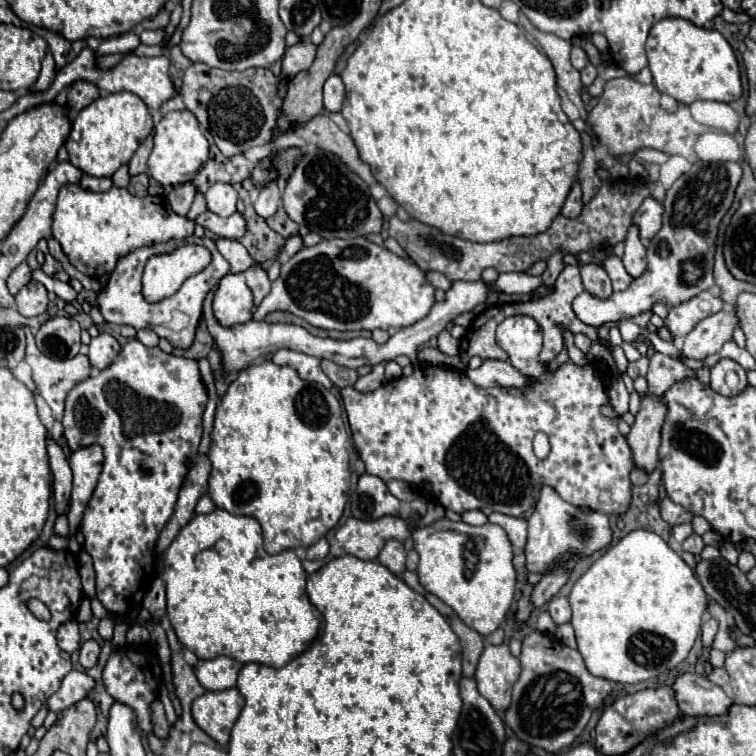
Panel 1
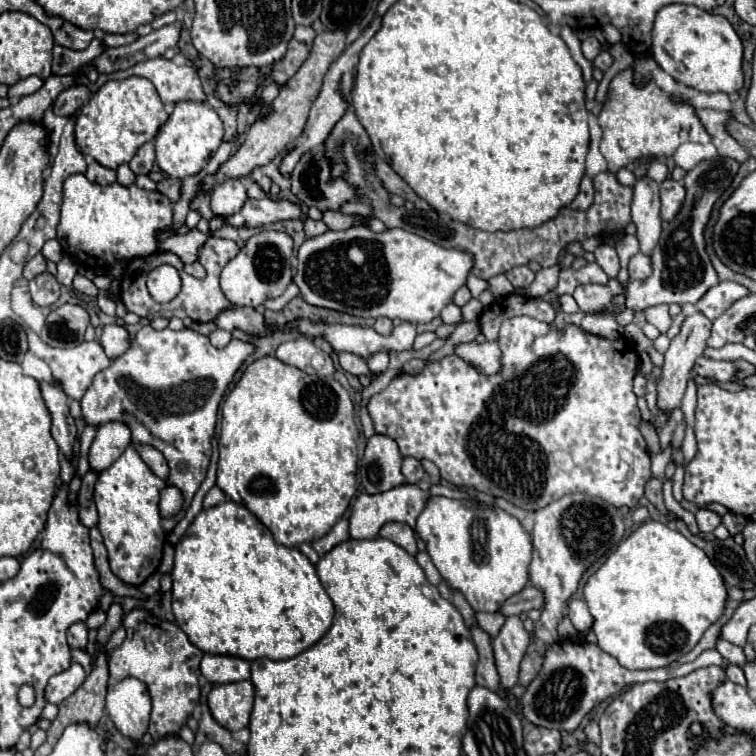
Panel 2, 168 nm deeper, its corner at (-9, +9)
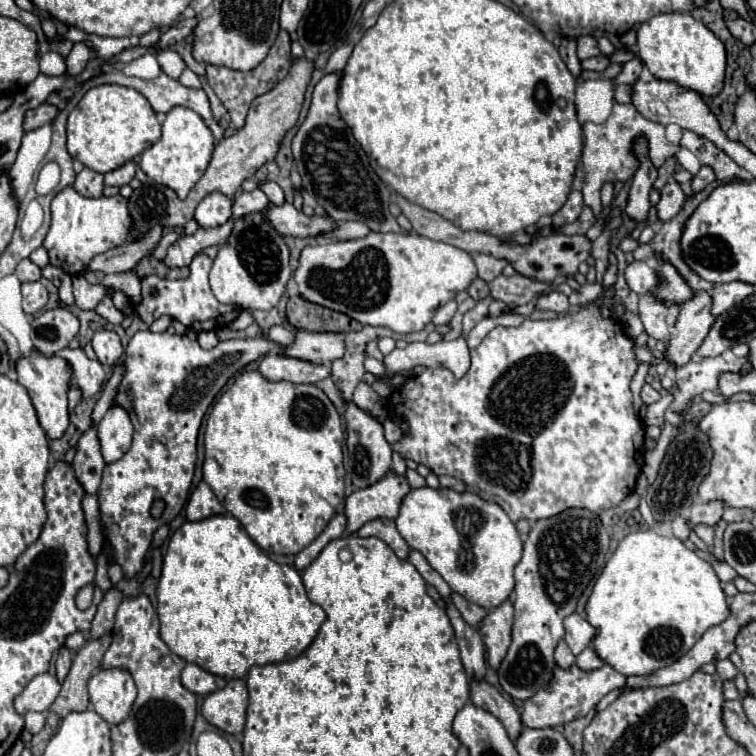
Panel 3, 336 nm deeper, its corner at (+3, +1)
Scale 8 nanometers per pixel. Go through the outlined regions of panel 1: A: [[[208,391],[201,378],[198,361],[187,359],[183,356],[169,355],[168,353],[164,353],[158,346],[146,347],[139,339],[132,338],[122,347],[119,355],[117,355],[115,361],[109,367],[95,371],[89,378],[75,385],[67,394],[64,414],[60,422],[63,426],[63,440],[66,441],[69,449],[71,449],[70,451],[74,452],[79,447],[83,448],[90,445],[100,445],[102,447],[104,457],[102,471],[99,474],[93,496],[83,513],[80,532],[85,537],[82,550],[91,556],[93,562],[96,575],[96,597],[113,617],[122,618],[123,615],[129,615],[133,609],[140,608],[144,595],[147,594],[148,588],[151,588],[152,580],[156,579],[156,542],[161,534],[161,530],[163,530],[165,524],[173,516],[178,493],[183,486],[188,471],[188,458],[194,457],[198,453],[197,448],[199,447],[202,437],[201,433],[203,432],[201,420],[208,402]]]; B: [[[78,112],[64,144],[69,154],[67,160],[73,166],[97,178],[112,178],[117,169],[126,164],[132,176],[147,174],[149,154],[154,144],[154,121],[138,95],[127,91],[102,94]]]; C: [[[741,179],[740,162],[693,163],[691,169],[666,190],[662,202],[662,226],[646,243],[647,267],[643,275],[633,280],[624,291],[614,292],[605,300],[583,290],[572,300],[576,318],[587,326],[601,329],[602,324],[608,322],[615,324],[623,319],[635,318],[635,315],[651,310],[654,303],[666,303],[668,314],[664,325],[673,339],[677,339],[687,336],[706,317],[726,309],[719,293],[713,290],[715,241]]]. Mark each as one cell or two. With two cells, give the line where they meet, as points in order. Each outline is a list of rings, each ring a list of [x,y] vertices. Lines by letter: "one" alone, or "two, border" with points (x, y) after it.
A: one
B: two, border (153, 132), (138, 145), (128, 164)
C: two, border (712, 290), (702, 290), (686, 301), (668, 306)

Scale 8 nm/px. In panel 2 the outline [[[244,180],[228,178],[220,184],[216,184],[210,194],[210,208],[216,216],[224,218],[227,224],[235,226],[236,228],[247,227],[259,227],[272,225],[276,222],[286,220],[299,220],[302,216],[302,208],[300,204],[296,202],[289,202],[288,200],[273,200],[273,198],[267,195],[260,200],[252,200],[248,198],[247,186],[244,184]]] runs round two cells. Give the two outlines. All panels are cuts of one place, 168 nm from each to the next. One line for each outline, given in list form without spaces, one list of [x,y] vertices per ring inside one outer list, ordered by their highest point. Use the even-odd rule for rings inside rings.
[[[228,178],[216,184],[210,194],[210,208],[216,216],[228,218],[241,210],[248,198],[244,180]]]
[[[267,195],[260,200],[247,198],[244,206],[236,214],[225,218],[225,222],[236,228],[272,225],[286,220],[299,220],[302,208],[296,202],[273,200]]]

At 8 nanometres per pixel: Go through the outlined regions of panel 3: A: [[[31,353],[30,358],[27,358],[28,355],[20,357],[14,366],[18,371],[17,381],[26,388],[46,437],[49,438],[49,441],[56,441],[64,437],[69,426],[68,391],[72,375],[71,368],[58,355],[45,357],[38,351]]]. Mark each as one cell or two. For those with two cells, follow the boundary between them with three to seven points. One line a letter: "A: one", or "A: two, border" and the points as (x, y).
A: one

